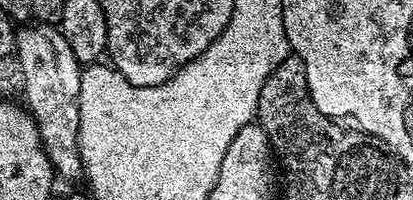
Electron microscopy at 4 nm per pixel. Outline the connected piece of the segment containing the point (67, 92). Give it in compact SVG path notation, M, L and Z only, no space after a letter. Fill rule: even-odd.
M49 22L27 24L16 31L20 81L23 80L25 106L42 136L43 148L60 179L80 179L83 163L77 134L80 133L80 92L82 65L73 58L63 33Z

